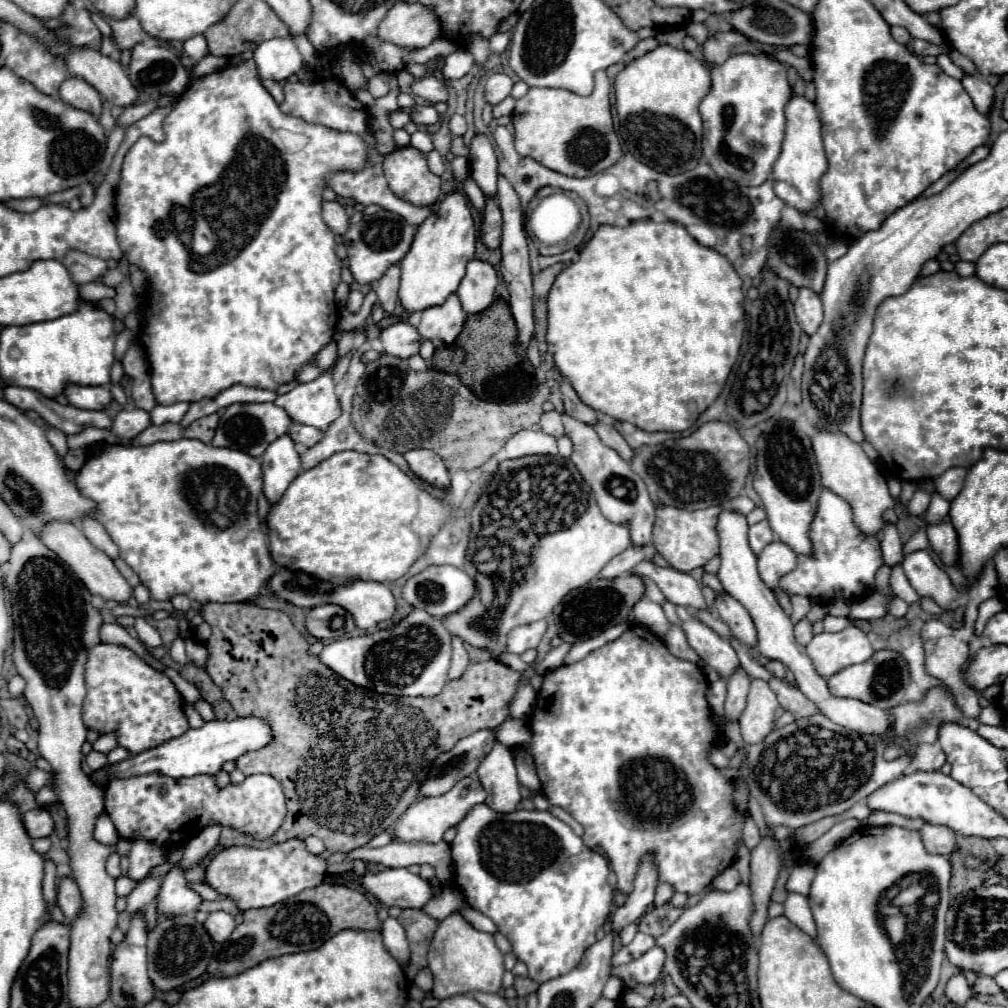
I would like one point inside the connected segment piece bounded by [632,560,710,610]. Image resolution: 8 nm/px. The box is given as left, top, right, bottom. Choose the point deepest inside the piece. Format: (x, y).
(678, 587)

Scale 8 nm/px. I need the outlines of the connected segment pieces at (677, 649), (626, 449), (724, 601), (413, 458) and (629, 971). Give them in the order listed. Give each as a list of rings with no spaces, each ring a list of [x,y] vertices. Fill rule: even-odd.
[[[672,626],[672,630],[664,636],[664,644],[668,646],[668,650],[670,650],[676,658],[690,660],[690,662],[698,662],[698,660],[700,660],[700,656],[688,646],[688,642],[686,642],[684,632],[680,630],[680,626]]]
[[[598,424],[596,426],[596,432],[598,432],[598,436],[600,436],[600,440],[606,444],[606,446],[610,446],[610,448],[614,448],[626,462],[630,462],[632,458],[634,458],[634,450],[628,446],[628,442],[622,438],[622,434],[614,428],[614,426],[608,426],[608,424]]]
[[[718,592],[714,598],[716,614],[730,626],[734,638],[744,646],[756,646],[756,628],[746,608],[728,592]]]
[[[414,448],[414,450],[408,450],[404,454],[404,458],[410,464],[410,468],[414,470],[414,474],[418,474],[428,484],[434,484],[434,486],[440,486],[440,488],[450,486],[448,470],[446,470],[442,458],[434,450]]]
[[[654,946],[650,952],[640,956],[638,960],[632,960],[628,964],[620,964],[612,968],[612,976],[620,978],[622,984],[636,982],[636,984],[654,984],[660,978],[662,966],[664,966],[664,950]]]

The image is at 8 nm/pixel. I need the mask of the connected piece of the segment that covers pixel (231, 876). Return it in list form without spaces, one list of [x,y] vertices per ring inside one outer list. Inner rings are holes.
[[[290,838],[268,848],[252,846],[220,846],[210,854],[204,882],[218,894],[234,900],[240,910],[274,906],[306,888],[316,888],[326,880],[326,858],[306,850],[304,840]]]

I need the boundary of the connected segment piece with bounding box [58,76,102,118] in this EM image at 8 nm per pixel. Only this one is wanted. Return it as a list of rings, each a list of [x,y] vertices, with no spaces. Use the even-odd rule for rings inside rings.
[[[70,76],[70,78],[66,78],[60,84],[58,94],[70,106],[76,106],[80,110],[88,110],[90,114],[96,114],[96,118],[100,116],[102,98],[100,98],[98,90],[92,84],[88,84],[86,80],[76,78],[76,76]]]

